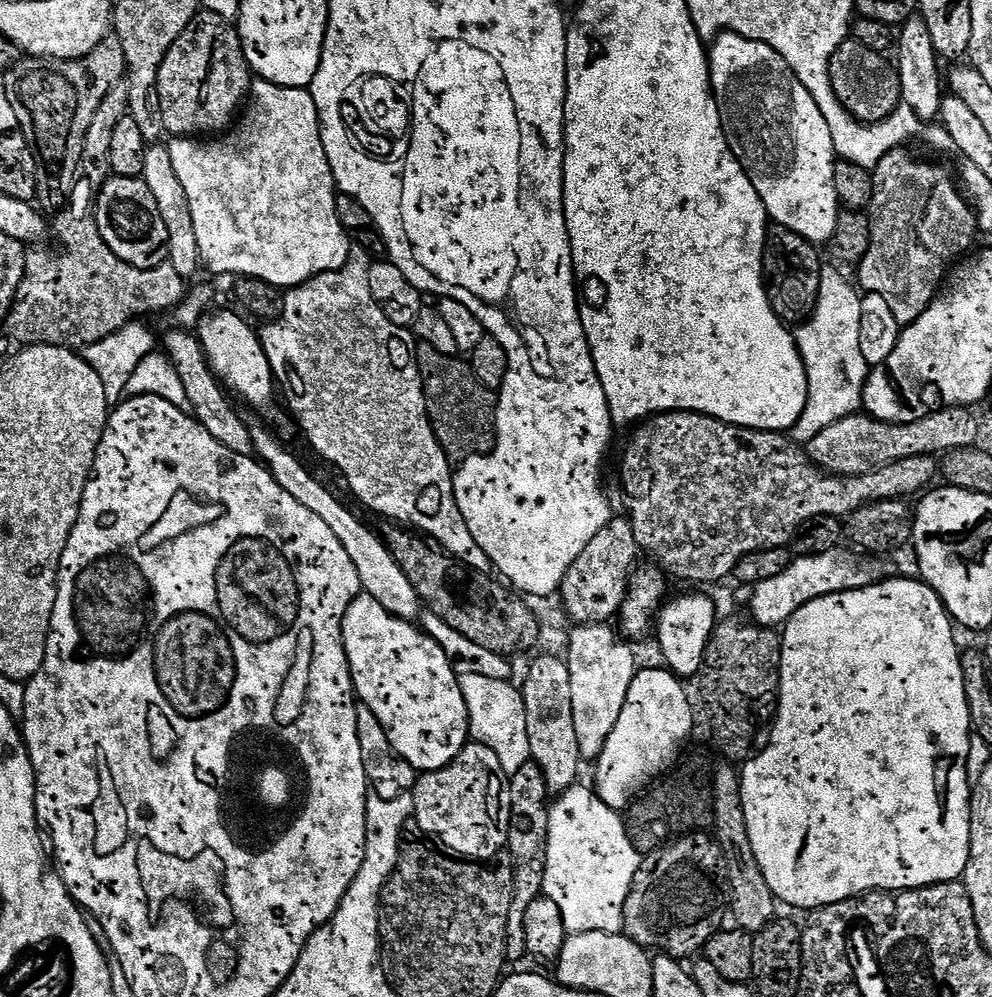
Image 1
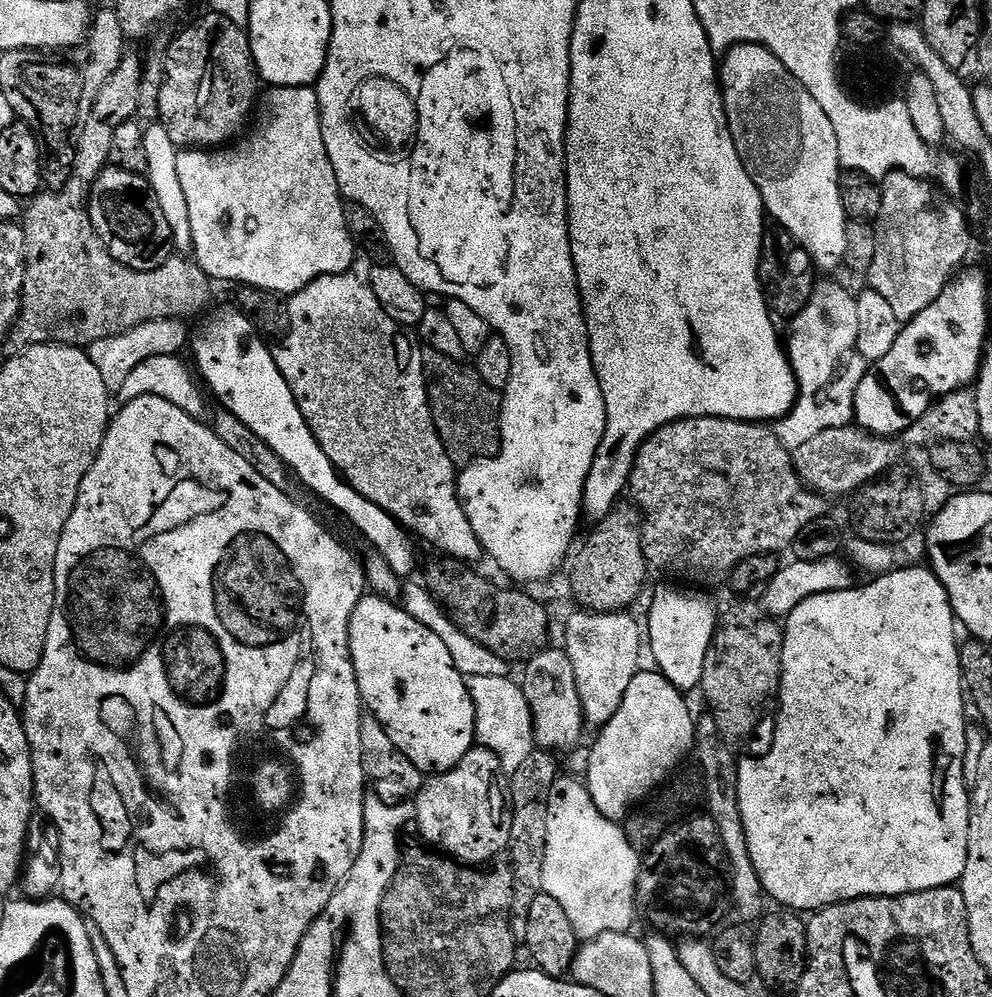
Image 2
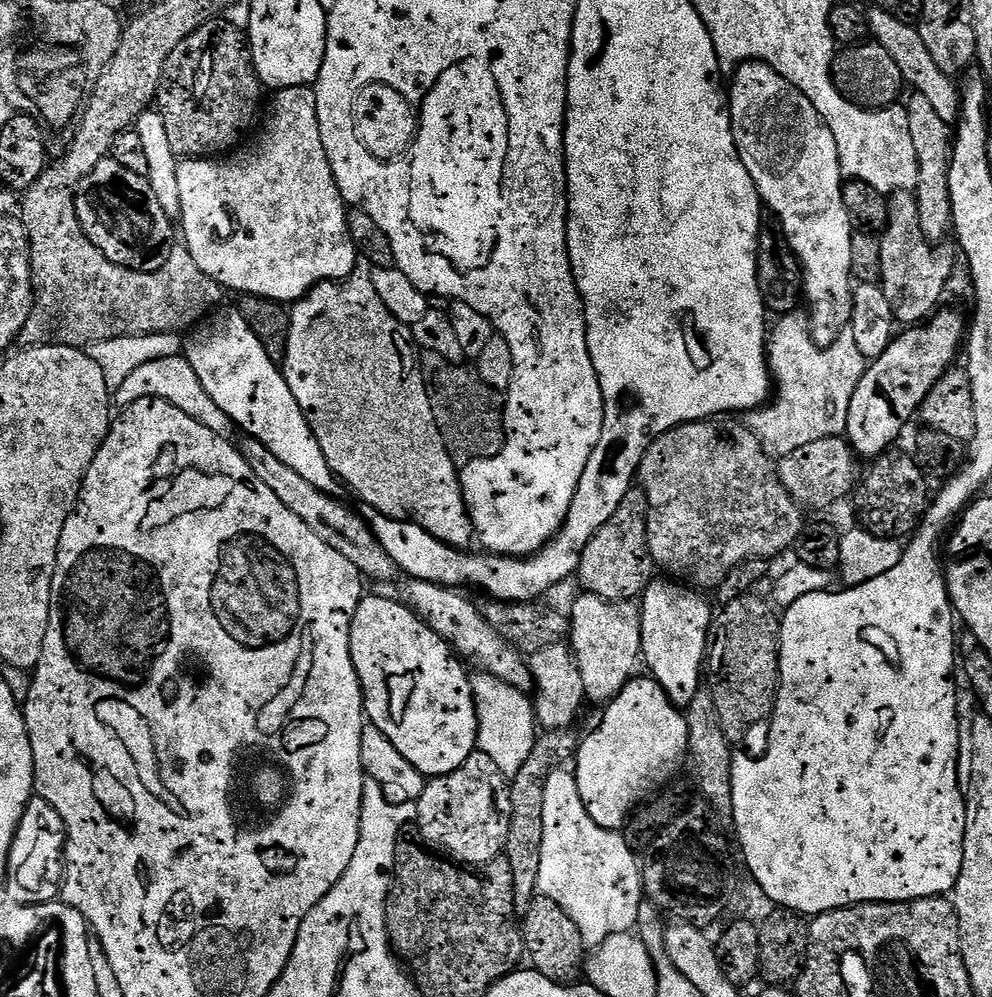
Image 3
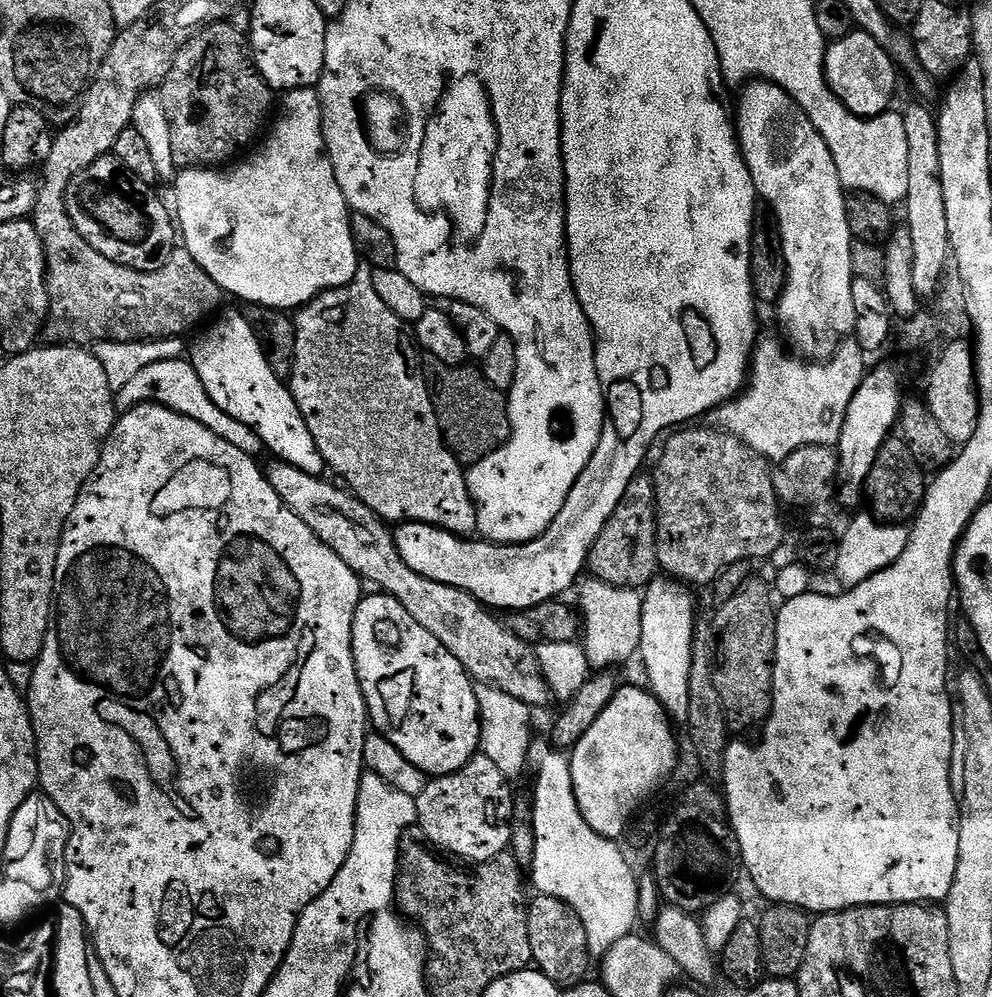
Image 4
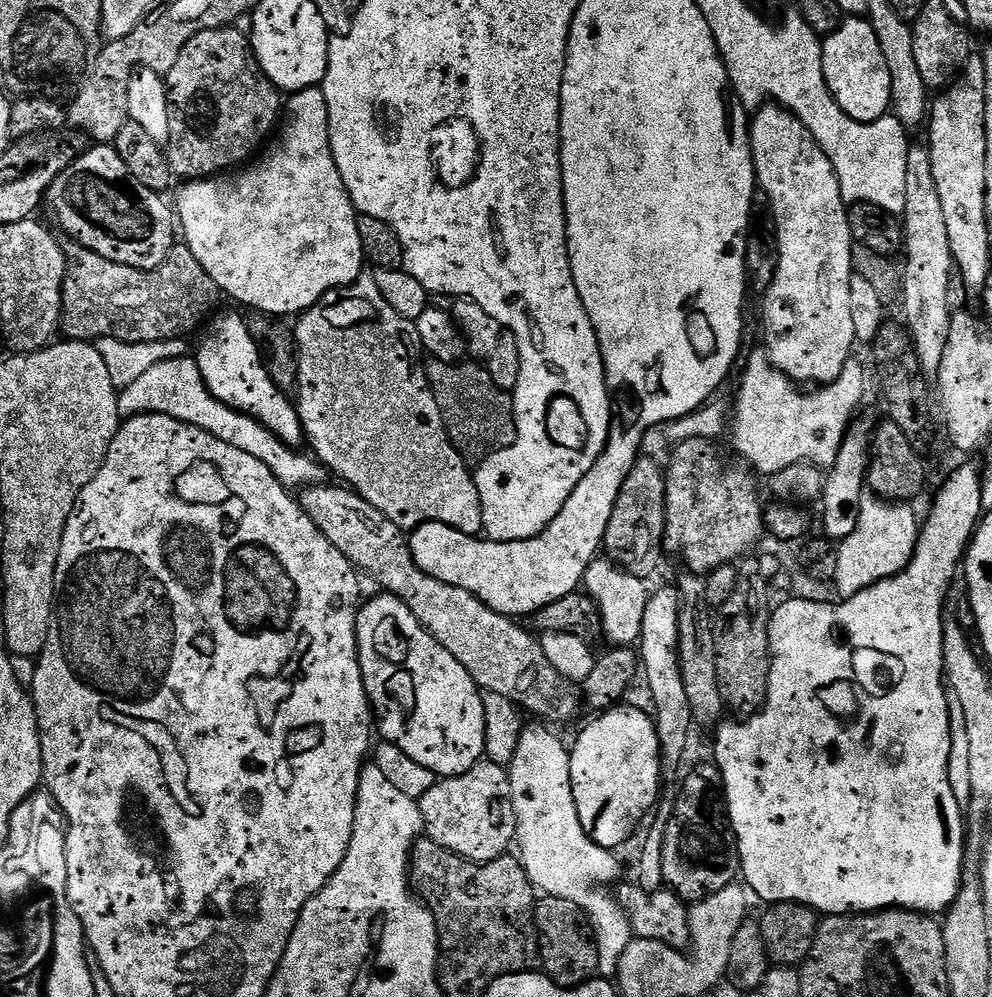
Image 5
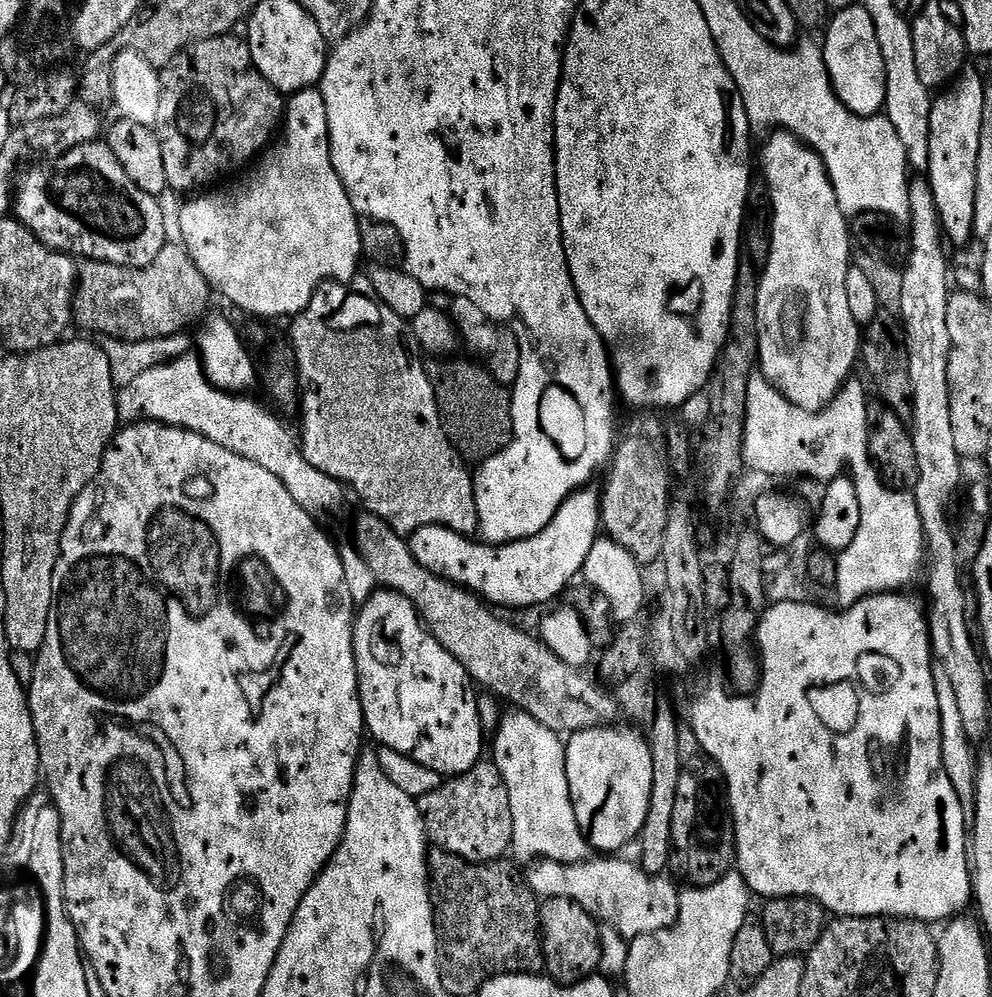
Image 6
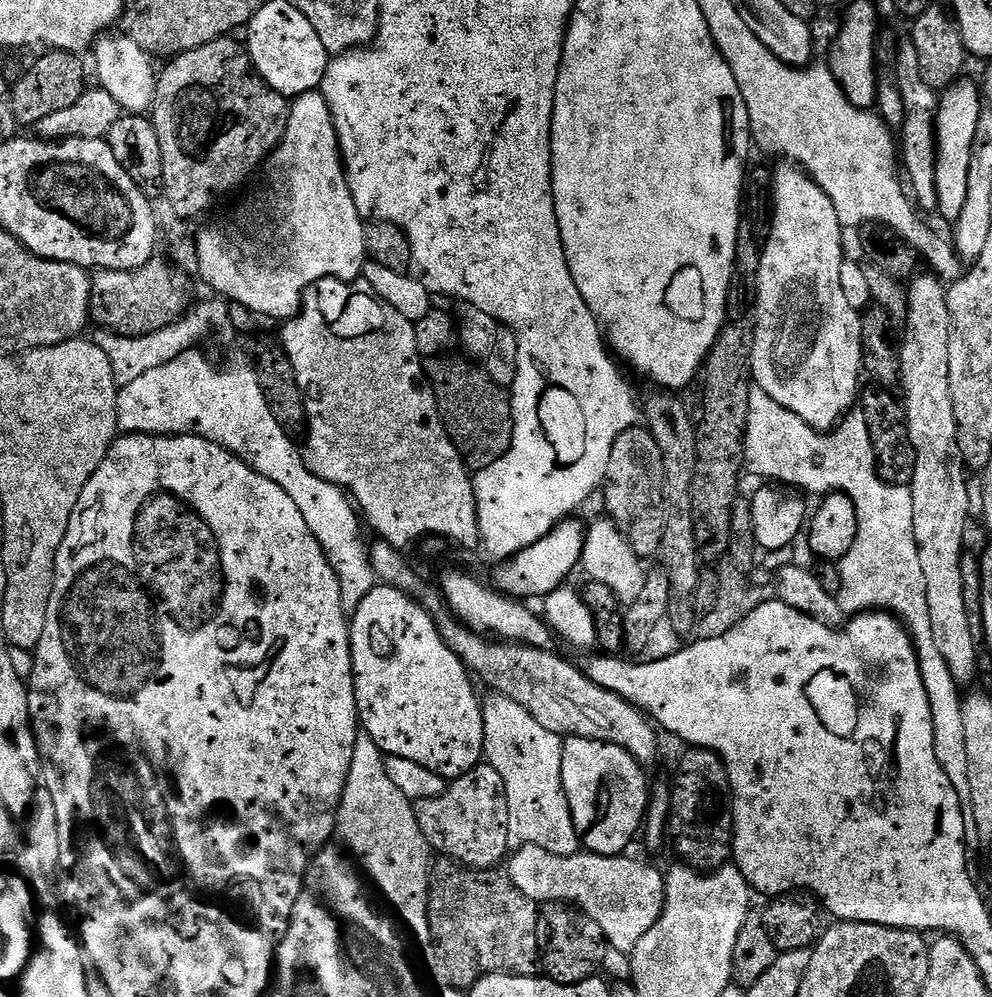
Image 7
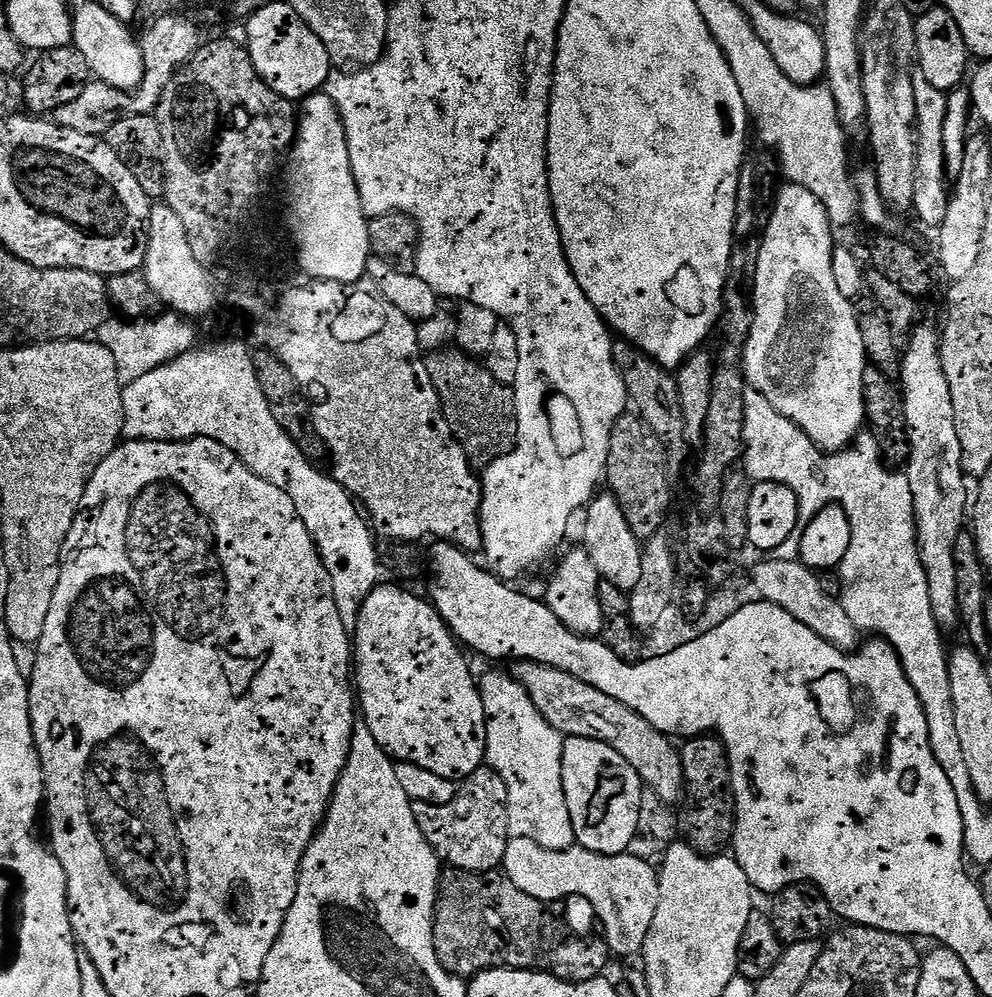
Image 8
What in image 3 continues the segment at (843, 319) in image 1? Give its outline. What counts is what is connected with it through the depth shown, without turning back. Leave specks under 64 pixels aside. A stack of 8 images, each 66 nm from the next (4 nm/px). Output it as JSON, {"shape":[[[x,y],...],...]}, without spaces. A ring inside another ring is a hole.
{"shape":[[[807,311],[785,312],[777,320],[766,336],[774,395],[763,406],[751,409],[746,423],[769,453],[781,457],[798,450],[798,446],[806,446],[806,442],[847,433],[850,398],[854,398],[854,390],[864,377],[866,361],[850,330],[841,332],[828,348],[819,348],[812,337]]]}

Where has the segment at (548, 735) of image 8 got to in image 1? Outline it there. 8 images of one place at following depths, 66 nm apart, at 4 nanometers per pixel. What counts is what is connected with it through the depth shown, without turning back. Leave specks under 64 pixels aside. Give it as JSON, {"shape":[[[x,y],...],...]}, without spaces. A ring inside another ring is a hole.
{"shape":[[[573,784],[551,801],[548,830],[552,834],[560,832],[560,844],[553,843],[546,854],[543,895],[554,898],[569,934],[620,934],[624,931],[626,898],[642,856],[630,842],[625,817],[582,784]]]}

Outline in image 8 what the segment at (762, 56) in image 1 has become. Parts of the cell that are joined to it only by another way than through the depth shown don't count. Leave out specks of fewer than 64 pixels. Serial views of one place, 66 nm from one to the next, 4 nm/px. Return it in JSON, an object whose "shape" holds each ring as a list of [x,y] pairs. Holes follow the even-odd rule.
{"shape":[[[785,183],[779,189],[780,197],[776,200],[776,213],[768,220],[768,229],[763,229],[760,241],[760,253],[758,254],[758,274],[752,291],[752,329],[748,335],[748,345],[744,348],[744,379],[754,389],[758,390],[774,406],[778,414],[790,418],[790,422],[797,424],[805,434],[825,452],[842,452],[855,440],[856,435],[865,427],[864,419],[864,369],[866,359],[862,344],[861,331],[853,301],[842,298],[838,294],[838,285],[834,282],[834,270],[832,269],[832,232],[834,226],[828,221],[828,215],[824,209],[824,203],[814,194],[810,194],[797,184]]]}

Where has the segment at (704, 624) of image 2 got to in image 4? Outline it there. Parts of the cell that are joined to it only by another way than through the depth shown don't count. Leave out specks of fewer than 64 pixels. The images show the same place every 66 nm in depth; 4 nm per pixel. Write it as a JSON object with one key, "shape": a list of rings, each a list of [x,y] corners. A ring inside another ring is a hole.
{"shape":[[[657,575],[656,579],[648,583],[642,595],[642,638],[638,660],[644,663],[644,672],[648,675],[647,687],[656,701],[661,704],[669,717],[687,718],[690,714],[690,662],[692,661],[692,643],[696,640],[696,604],[692,601],[689,589],[683,583],[677,582],[667,575]]]}

